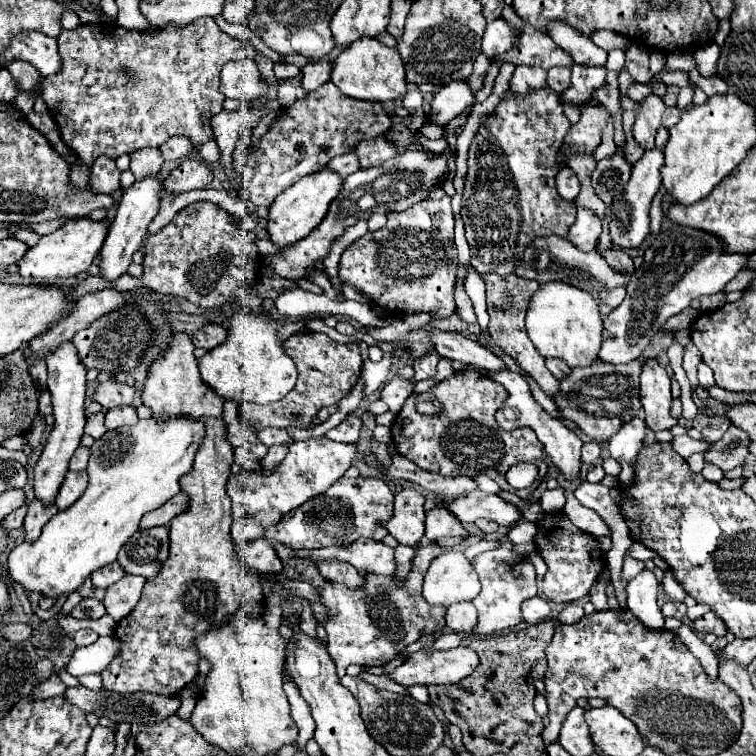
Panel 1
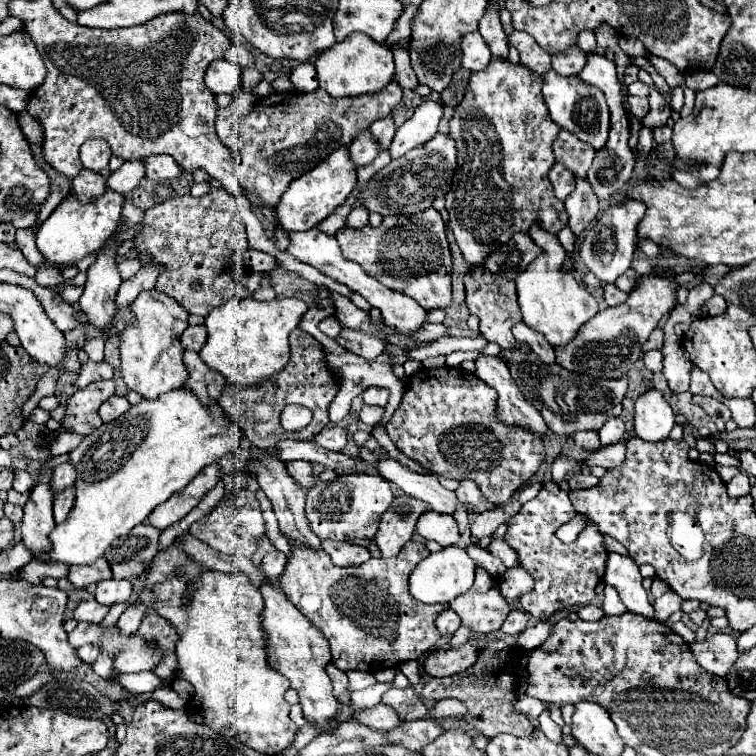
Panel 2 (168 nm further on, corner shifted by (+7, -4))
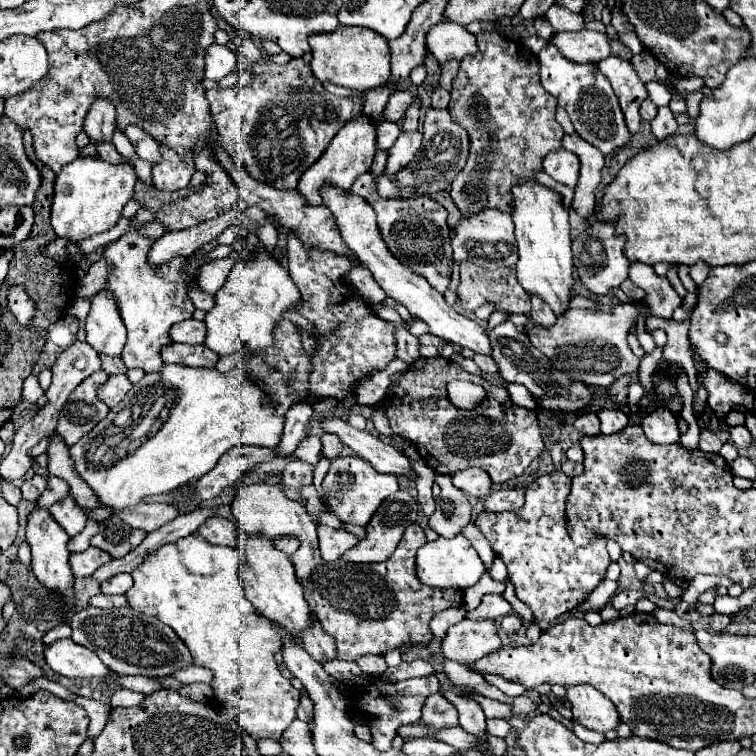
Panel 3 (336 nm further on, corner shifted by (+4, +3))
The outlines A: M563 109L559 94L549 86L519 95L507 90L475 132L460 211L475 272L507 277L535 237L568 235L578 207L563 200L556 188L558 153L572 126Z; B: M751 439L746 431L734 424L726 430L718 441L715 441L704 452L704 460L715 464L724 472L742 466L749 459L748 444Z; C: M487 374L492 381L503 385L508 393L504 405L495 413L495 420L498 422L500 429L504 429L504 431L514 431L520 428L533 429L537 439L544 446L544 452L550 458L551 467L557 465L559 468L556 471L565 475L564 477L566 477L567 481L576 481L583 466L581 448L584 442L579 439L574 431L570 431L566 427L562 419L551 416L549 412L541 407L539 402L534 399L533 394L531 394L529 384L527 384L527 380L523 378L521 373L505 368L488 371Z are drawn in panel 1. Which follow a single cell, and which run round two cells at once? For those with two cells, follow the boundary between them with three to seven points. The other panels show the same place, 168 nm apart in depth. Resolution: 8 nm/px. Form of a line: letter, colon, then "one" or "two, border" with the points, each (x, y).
A: one
B: one
C: one

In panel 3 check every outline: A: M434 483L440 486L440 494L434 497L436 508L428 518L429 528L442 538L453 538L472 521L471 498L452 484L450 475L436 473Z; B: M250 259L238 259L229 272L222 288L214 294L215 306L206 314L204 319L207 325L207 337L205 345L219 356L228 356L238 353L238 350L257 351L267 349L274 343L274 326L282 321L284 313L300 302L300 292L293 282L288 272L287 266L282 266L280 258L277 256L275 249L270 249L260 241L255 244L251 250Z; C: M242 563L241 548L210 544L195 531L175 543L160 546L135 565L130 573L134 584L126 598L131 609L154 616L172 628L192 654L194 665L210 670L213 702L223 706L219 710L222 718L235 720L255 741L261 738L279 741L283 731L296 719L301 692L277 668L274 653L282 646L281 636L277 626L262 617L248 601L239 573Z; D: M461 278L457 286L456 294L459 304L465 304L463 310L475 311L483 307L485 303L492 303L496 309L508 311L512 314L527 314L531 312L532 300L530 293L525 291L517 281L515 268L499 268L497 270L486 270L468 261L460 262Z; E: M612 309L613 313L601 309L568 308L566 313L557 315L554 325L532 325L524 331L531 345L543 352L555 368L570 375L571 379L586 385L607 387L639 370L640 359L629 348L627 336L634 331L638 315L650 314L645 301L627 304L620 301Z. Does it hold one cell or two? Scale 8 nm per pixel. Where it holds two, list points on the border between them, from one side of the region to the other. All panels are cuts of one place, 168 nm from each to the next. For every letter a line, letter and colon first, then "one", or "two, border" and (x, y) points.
A: one
B: one
C: one
D: one
E: one

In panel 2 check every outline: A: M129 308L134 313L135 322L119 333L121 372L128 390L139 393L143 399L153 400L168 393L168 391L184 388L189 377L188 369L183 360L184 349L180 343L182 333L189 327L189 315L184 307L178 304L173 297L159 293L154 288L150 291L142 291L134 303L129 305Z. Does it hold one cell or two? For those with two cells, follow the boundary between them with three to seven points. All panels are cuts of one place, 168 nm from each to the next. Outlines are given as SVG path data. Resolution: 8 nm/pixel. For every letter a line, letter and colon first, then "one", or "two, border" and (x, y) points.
A: one

